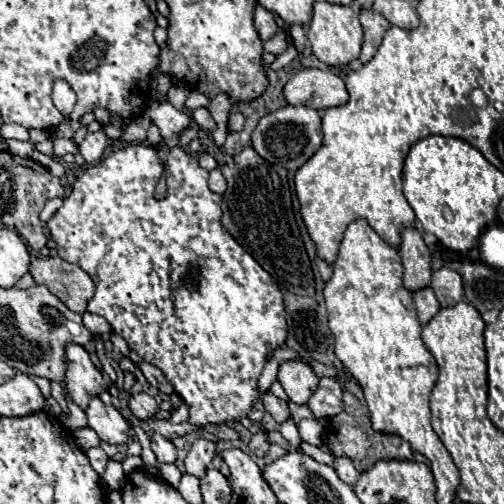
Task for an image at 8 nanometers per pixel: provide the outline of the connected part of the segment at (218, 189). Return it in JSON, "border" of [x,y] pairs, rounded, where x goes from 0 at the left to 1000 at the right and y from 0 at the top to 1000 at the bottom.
{"border":[[[421,337],[421,341],[417,341],[417,373],[421,373],[421,381],[429,381],[429,385],[444,385],[444,381],[448,381],[448,357],[444,357],[444,349],[437,345],[437,337]]]}

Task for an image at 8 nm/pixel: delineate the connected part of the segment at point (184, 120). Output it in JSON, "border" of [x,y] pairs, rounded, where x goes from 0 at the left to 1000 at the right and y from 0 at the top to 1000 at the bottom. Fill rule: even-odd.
{"border":[[[294,198],[286,210],[286,230],[294,230],[302,246],[313,250],[321,274],[345,274],[377,246],[377,230],[349,218],[337,202]]]}

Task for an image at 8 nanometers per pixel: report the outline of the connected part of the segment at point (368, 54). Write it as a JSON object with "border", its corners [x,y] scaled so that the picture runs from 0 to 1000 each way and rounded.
{"border":[[[718,20],[714,48],[722,56],[722,87],[718,87],[718,103],[714,103],[714,123],[726,127],[746,107],[746,99],[762,75],[762,63],[774,56],[774,44],[742,20]]]}

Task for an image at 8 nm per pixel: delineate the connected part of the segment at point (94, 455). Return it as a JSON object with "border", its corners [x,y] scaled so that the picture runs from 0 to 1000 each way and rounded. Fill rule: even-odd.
{"border":[[[179,889],[179,893],[171,893],[171,905],[179,909],[183,929],[194,937],[194,944],[198,944],[198,952],[202,952],[202,964],[210,968],[210,976],[218,976],[214,960],[206,956],[206,933],[210,933],[210,921],[214,921],[218,909],[210,905],[210,897],[206,897],[202,889]]]}

